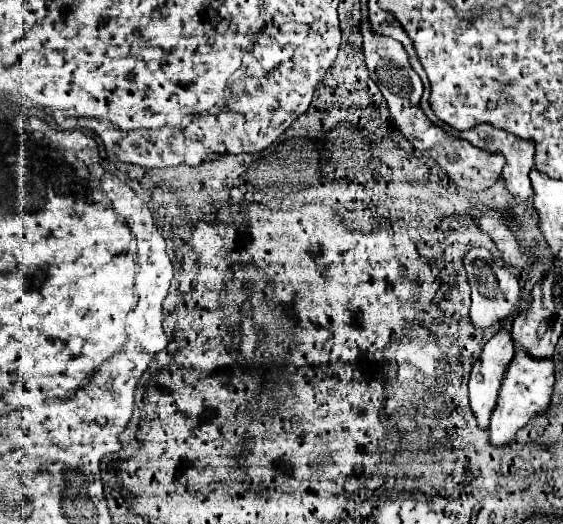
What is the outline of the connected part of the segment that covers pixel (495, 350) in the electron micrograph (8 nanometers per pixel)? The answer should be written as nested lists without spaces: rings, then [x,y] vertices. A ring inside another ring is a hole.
[[[503,327],[489,339],[473,365],[469,379],[469,399],[479,427],[489,425],[489,417],[497,405],[503,373],[513,355],[515,343],[511,341],[511,331]]]

